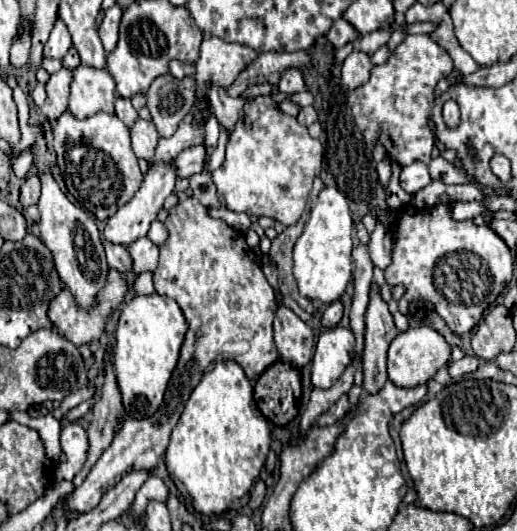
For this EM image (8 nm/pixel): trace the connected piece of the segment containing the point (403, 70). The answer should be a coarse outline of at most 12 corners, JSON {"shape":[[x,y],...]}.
{"shape":[[409,34],[347,92],[367,148],[429,164],[451,56]]}

